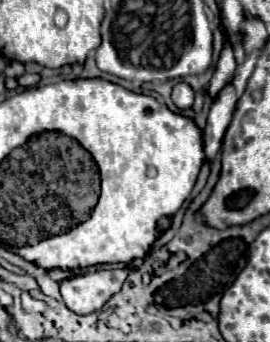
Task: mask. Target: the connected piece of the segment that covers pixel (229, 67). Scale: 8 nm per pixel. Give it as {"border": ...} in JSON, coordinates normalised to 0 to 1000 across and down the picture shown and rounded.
{"border":[[[830,123],[830,146],[815,158],[815,175],[800,187],[800,211],[793,211],[793,228],[778,234],[778,251],[770,251],[770,275],[793,287],[867,222],[867,199],[874,199],[874,175],[867,175],[867,152],[859,152],[859,135],[844,123]]]}

